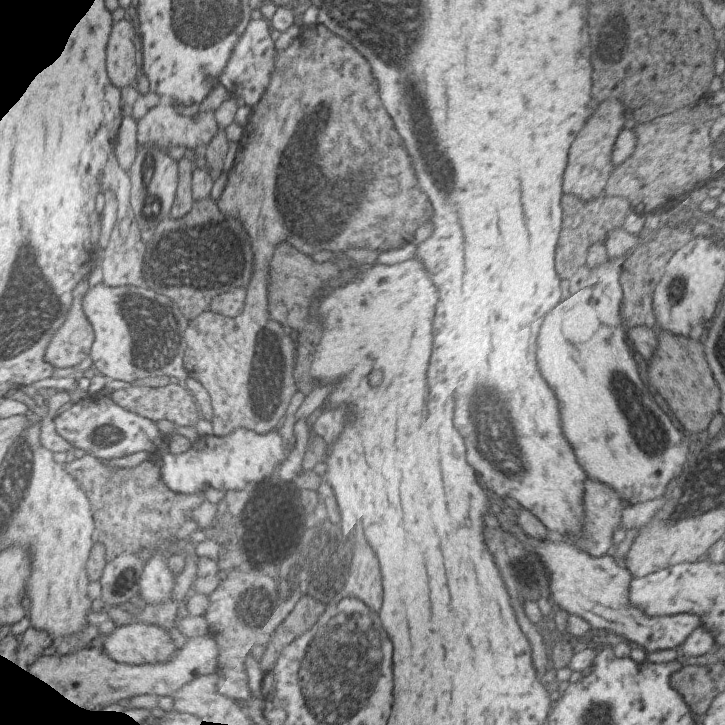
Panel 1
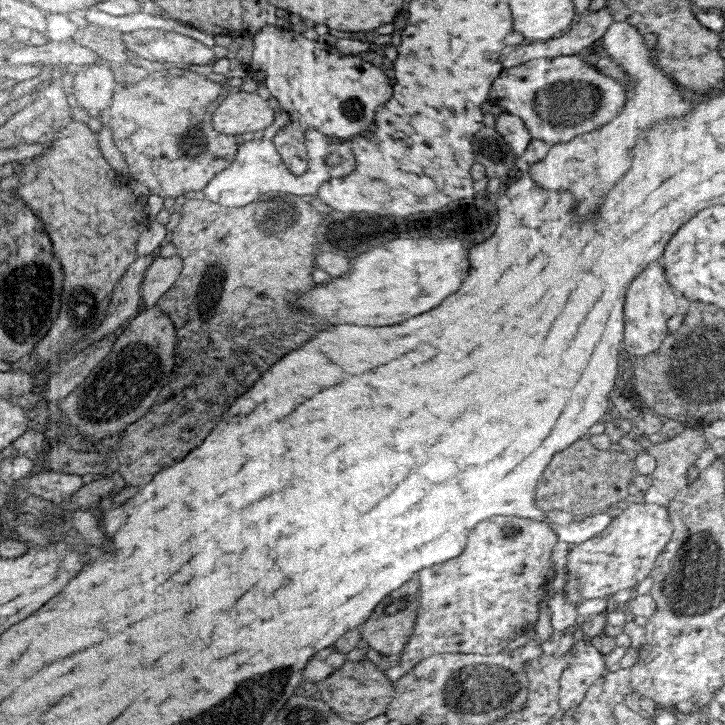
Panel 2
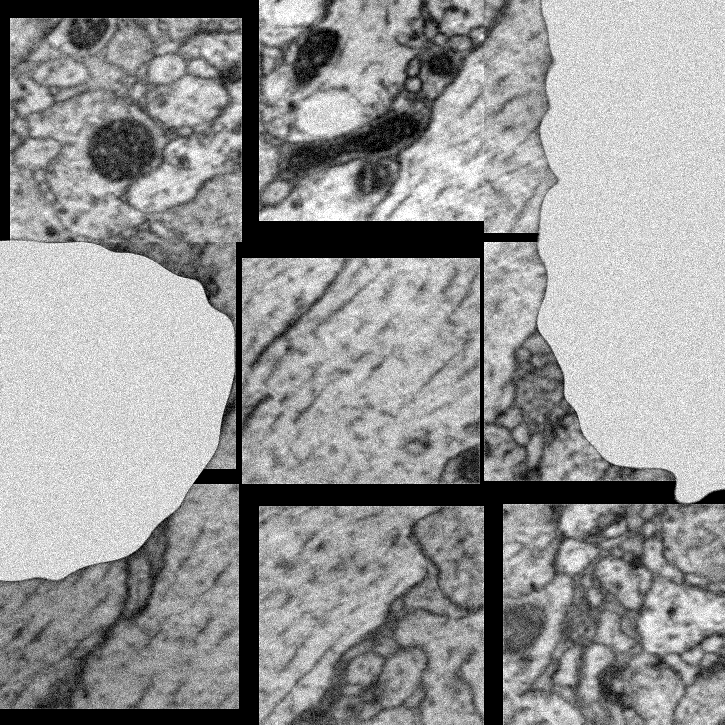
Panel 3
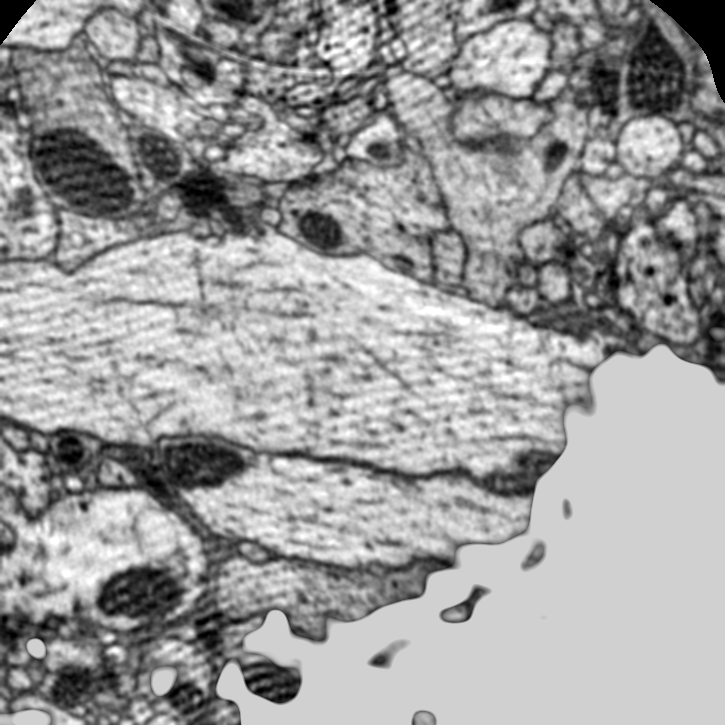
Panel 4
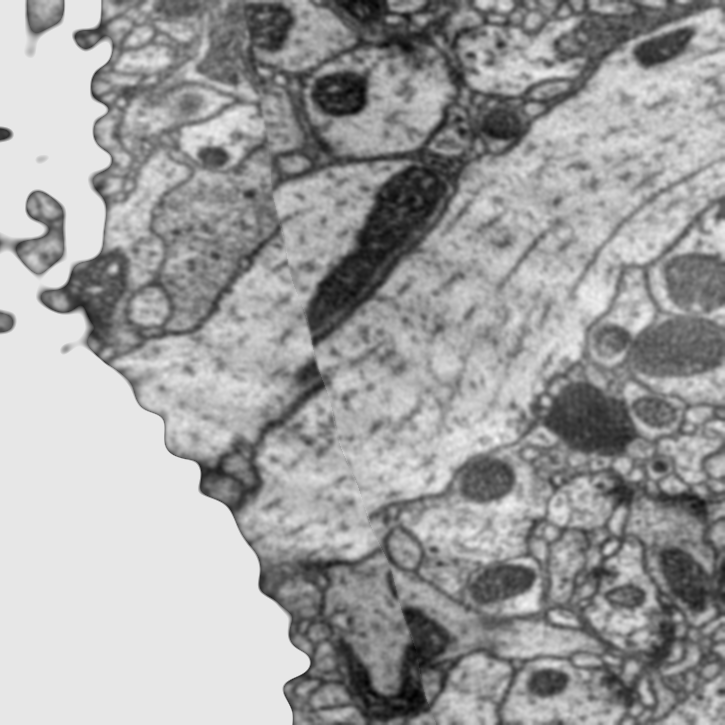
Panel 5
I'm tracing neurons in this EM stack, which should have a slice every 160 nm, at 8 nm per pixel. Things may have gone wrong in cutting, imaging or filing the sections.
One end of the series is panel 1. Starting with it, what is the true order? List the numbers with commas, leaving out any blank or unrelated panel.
1, 5, 4, 3, 2

